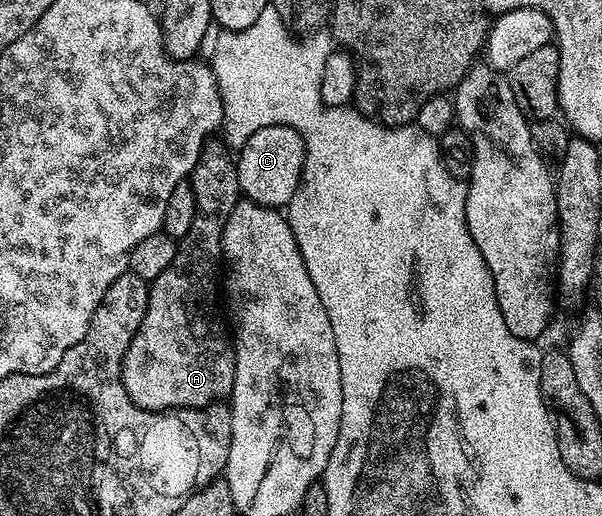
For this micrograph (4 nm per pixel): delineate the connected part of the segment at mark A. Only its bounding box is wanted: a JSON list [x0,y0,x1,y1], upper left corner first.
[122,143,240,412]

